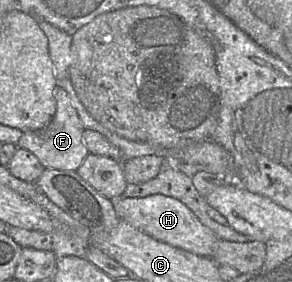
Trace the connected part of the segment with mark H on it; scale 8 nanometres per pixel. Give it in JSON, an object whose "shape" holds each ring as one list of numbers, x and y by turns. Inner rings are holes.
{"shape":[[156,194,144,198,120,197,113,200,114,208,121,220,125,220,136,229,150,237,186,250,198,256,210,257,219,238,215,233,203,225,195,214,181,201]]}

